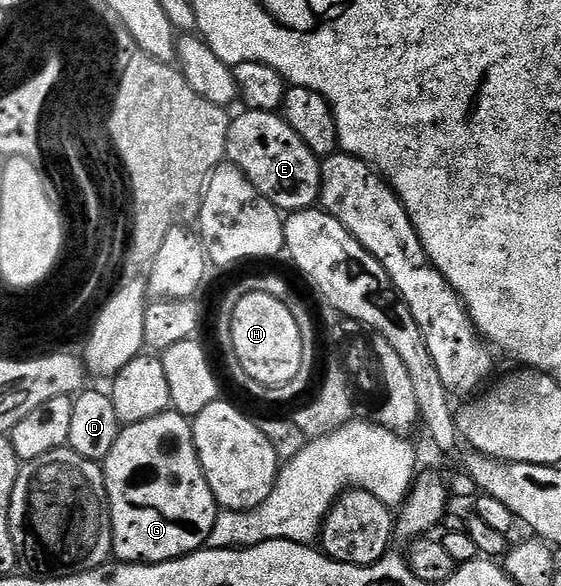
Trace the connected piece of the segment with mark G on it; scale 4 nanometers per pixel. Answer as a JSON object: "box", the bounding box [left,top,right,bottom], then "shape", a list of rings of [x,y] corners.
{"box":[101,411,221,565],"shape":[[[168,411],[157,415],[153,419],[145,419],[145,423],[122,426],[117,435],[117,443],[113,443],[113,451],[109,451],[109,455],[101,464],[105,475],[107,502],[111,512],[111,552],[120,562],[133,565],[160,565],[163,561],[176,561],[179,557],[187,557],[191,553],[198,553],[200,549],[206,546],[209,535],[215,526],[215,518],[219,516],[221,510],[216,505],[213,491],[209,491],[209,483],[201,471],[201,463],[197,459],[197,447],[191,430],[191,421],[188,418],[182,417],[177,412]]]}

